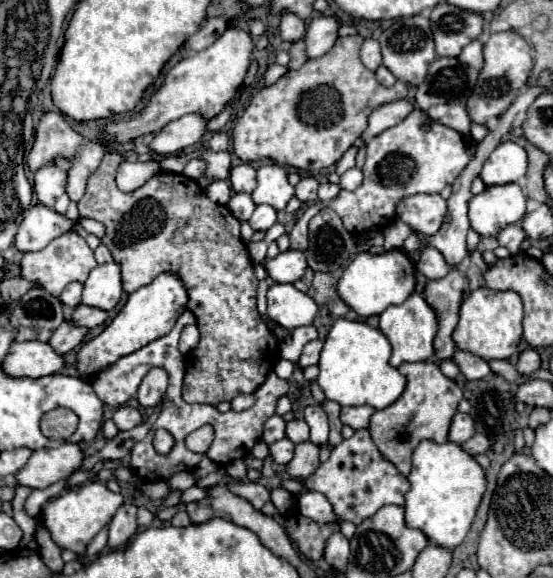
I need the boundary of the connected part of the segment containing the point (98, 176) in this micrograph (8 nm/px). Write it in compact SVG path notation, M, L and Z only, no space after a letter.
M106 153L100 167L90 175L84 197L78 201L80 217L90 217L106 225L106 235L102 243L110 249L114 261L122 269L122 287L128 293L144 287L160 275L162 271L172 269L178 273L190 293L188 309L196 315L196 323L200 329L198 347L186 357L190 365L186 365L182 397L186 403L208 403L218 405L222 401L232 401L240 393L254 393L268 371L280 359L278 355L278 339L268 329L268 325L260 319L256 311L256 289L258 279L252 269L252 259L248 249L240 237L240 221L230 213L226 205L212 203L204 189L194 181L186 179L180 173L158 173L148 179L136 191L124 193L116 185L116 171L120 163L126 161L120 153Z

